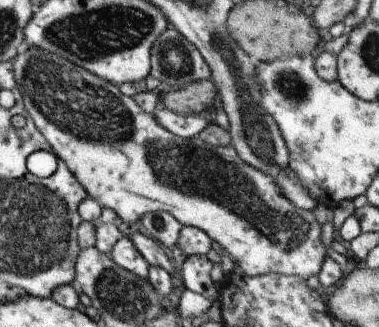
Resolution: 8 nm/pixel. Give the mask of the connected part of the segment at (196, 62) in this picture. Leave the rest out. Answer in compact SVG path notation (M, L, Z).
M165 28L150 47L149 75L160 81L165 90L178 90L192 81L210 79L210 69L197 48L189 43L178 31Z

